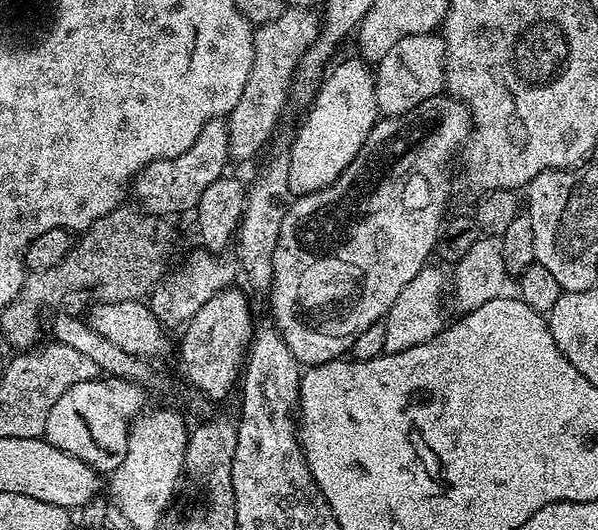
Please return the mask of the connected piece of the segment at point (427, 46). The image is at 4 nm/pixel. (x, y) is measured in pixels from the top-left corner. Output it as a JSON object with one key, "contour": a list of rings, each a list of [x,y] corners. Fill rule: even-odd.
{"contour":[[[440,33],[407,36],[375,64],[375,100],[382,115],[406,114],[445,90],[445,40]]]}

